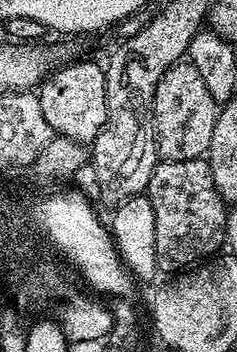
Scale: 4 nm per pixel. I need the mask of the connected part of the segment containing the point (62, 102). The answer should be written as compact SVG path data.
M72 62L69 66L53 69L52 73L38 87L42 112L46 116L46 124L50 124L53 135L68 137L72 141L91 144L108 119L106 108L106 84L104 83L104 66L96 62Z

